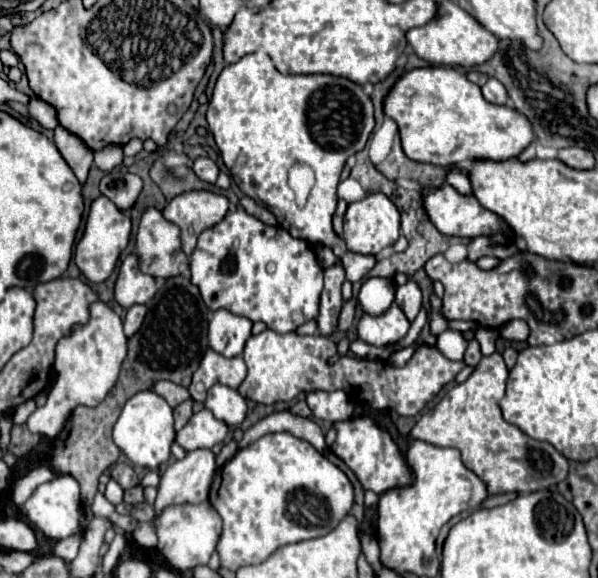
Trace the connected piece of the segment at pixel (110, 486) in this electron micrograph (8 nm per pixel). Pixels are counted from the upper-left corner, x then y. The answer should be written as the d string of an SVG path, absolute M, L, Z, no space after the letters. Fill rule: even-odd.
M110 480L110 482L106 484L106 492L104 492L104 496L108 498L108 502L112 502L112 504L116 506L116 504L120 504L120 502L122 502L124 490L120 488L120 484L118 484L116 480Z

